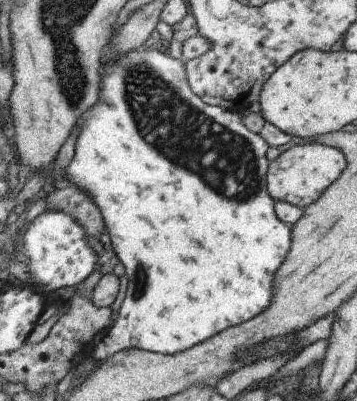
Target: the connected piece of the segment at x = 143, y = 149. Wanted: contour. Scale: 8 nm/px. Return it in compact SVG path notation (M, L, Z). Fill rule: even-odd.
M138 49L128 53L124 58L119 58L112 66L100 74L100 85L103 93L99 103L90 109L78 121L81 123L79 135L75 147L73 162L66 168L66 181L72 181L81 186L92 198L96 197L98 207L104 213L108 231L114 239L114 249L118 251L118 257L126 265L126 277L128 280L127 293L120 307L119 315L114 325L109 329L107 337L98 342L92 358L104 361L123 350L134 347L148 349L148 351L160 351L160 353L178 353L186 351L188 347L194 347L212 335L232 327L240 325L248 319L254 319L256 315L264 313L274 299L274 279L282 267L282 263L288 257L288 251L292 247L292 229L290 225L284 225L274 205L277 201L272 198L268 190L267 176L269 175L269 162L266 159L270 146L259 133L255 133L245 125L244 119L234 110L228 110L221 106L212 106L200 98L190 88L188 70L185 67L186 60L174 58L171 53L164 53L160 49Z

